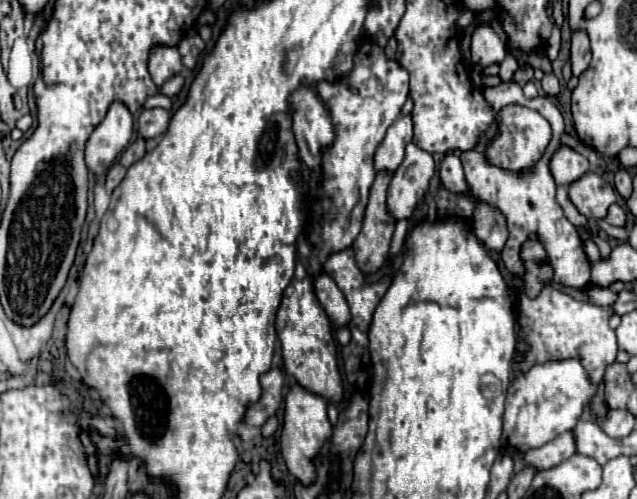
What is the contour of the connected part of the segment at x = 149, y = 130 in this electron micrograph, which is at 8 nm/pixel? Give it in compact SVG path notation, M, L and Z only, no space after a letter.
M153 108L153 110L143 110L141 116L139 116L139 136L143 140L149 140L149 138L157 138L161 136L167 126L169 126L169 112L163 110L163 108Z

